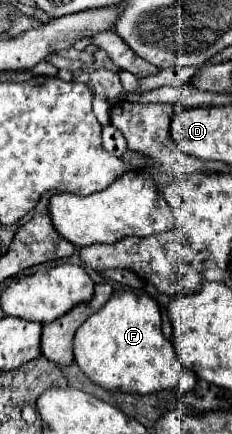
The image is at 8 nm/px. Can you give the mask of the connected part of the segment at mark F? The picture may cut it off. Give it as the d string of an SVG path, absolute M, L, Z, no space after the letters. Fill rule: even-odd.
M115 290L111 298L105 302L105 306L81 324L81 328L75 334L73 354L75 364L83 370L83 374L105 390L151 394L165 388L177 388L181 392L189 392L197 382L197 378L179 362L173 342L167 340L161 332L161 312L157 302L147 294L137 294L131 290Z

